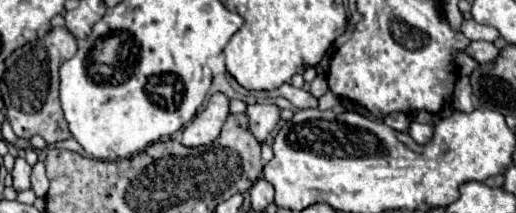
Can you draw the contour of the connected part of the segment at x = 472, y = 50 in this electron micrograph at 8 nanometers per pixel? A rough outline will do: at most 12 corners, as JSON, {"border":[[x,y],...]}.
{"border":[[470,42],[464,52],[480,64],[498,56],[490,42]]}

